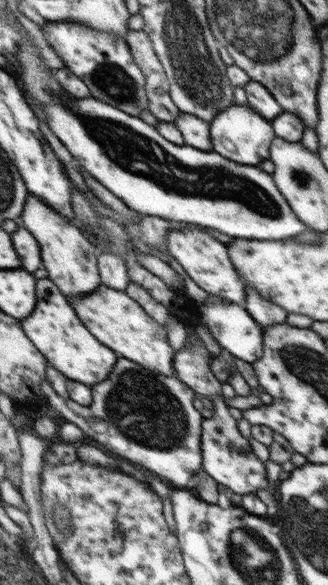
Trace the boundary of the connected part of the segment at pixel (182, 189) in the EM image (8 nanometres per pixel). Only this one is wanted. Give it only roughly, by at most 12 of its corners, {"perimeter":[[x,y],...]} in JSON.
{"perimeter":[[31,37],[23,88],[131,210],[233,239],[309,230],[258,165],[70,98]]}

